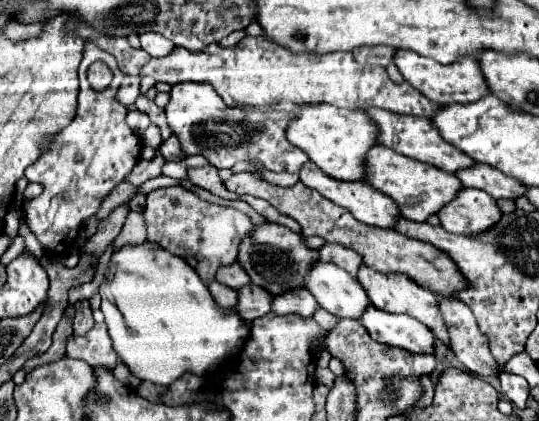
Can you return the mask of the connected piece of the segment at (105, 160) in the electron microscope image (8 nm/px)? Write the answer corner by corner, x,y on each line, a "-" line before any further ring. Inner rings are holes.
88,42
80,64
78,112
74,120
60,134
56,134
40,160
26,168
28,182
42,184
44,192
24,202
24,220
48,254
62,256
66,250
70,250
82,222
98,212
100,202
130,174
134,164
140,160
142,140
124,122
128,110
114,98
122,78
124,74
120,72
116,60
108,52
-
98,60
104,62
114,74
110,86
100,92
94,90
86,78
90,64

